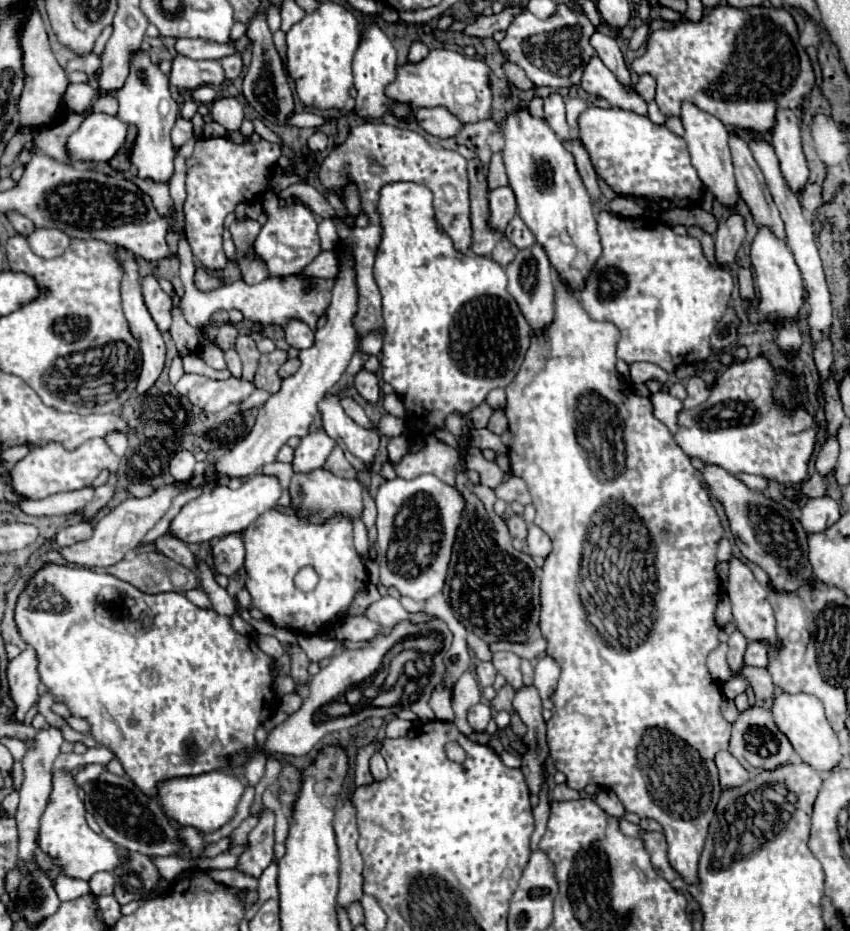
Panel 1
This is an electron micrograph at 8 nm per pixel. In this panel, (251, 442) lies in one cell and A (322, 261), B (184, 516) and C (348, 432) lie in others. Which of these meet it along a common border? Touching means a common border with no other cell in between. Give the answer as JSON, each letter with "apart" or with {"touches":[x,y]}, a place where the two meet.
{"A":{"touches":[338,267]},"B":{"touches":[251,475]},"C":{"touches":[322,399]}}

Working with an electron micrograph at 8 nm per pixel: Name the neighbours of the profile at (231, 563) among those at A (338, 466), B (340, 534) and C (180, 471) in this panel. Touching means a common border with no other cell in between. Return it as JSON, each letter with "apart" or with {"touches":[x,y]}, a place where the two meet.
{"A":"apart","B":{"touches":[244,552]},"C":"apart"}

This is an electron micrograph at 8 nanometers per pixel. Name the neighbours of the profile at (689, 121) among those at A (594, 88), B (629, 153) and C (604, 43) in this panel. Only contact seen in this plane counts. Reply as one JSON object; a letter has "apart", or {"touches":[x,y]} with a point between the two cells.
{"A":"apart","B":{"touches":[692,164]},"C":"apart"}

